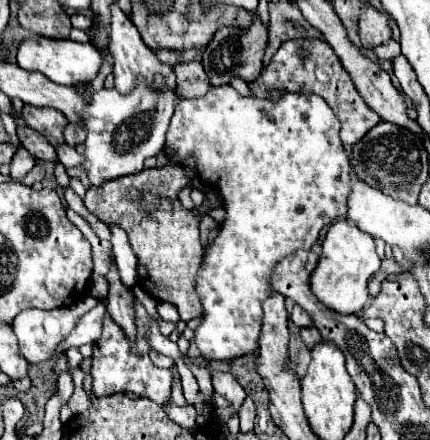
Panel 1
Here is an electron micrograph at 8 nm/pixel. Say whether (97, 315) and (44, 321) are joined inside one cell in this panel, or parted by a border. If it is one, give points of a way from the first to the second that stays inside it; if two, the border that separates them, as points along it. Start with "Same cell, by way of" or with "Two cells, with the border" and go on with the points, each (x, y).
Two cells, with the border (60, 350), (62, 343), (74, 333), (75, 326), (78, 326), (78, 321), (92, 309)

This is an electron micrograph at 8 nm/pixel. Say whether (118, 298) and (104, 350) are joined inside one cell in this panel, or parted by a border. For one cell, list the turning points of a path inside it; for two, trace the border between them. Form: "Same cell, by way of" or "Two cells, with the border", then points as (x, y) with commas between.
Two cells, with the border (107, 313), (109, 313), (112, 321), (115, 321), (115, 324), (123, 330), (130, 345), (135, 347), (137, 331), (134, 303), (136, 301)

